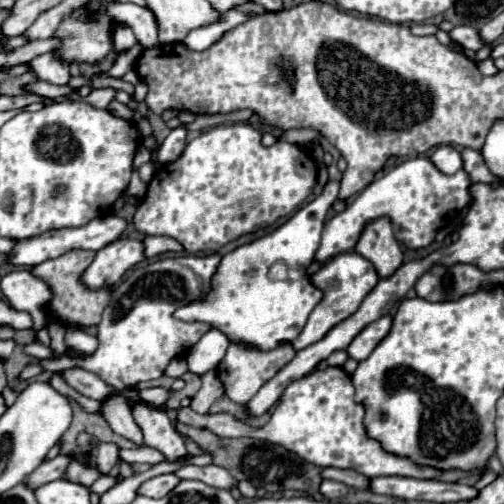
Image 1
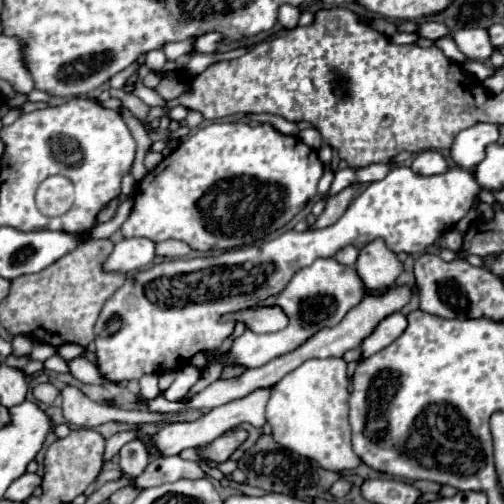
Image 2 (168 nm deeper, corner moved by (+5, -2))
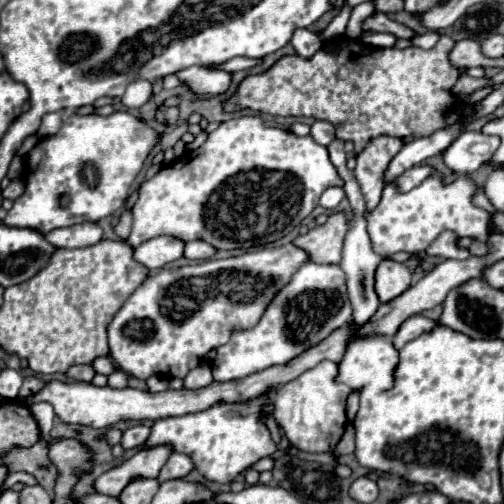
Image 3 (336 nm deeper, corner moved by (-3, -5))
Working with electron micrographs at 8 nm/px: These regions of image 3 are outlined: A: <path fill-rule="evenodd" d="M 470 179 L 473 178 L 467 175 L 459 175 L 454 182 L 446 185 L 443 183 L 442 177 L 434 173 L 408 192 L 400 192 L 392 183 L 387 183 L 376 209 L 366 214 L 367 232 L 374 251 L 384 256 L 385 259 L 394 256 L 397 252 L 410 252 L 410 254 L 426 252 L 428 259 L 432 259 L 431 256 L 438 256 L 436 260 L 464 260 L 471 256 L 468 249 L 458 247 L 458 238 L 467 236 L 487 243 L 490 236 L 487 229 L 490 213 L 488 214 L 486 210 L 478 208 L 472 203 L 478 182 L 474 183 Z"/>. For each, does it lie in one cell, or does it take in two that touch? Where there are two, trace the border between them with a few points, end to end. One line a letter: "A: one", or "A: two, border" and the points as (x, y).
A: two, border (458, 237), (451, 230), (442, 231), (427, 246), (425, 251)

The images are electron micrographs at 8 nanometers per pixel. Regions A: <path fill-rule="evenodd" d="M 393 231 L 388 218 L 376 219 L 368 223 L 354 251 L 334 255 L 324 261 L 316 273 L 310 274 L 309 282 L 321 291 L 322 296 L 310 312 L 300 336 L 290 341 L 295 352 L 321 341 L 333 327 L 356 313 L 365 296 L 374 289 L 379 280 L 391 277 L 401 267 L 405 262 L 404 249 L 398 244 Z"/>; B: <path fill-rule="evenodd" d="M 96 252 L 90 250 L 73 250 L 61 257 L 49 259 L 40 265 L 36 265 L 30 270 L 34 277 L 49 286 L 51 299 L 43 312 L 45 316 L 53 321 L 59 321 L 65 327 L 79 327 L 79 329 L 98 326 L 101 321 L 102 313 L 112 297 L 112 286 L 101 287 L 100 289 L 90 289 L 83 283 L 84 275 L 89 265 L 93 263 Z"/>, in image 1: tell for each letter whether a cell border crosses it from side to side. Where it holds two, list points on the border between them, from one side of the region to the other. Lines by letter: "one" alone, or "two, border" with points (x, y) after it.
A: two, border (353, 252), (357, 252), (366, 258), (380, 278)
B: one

